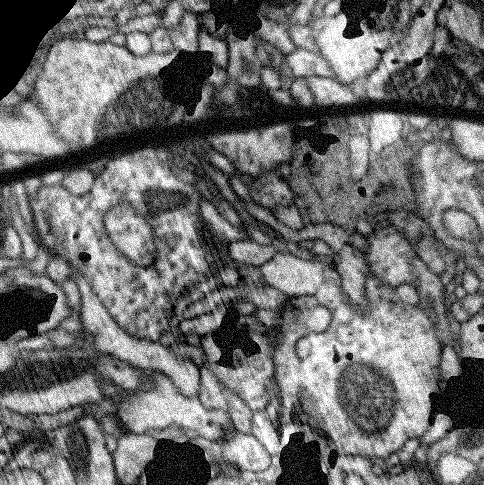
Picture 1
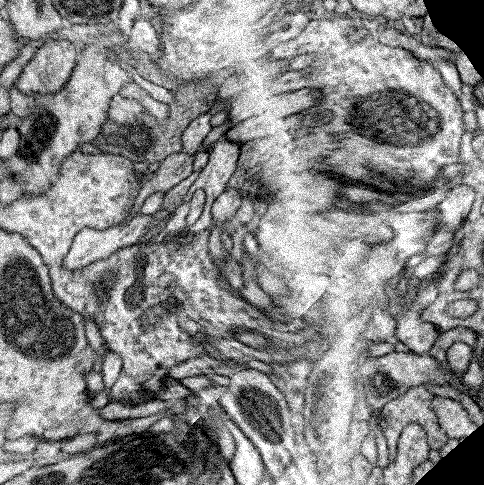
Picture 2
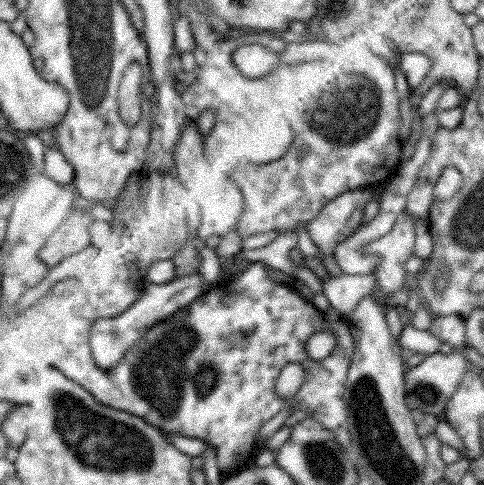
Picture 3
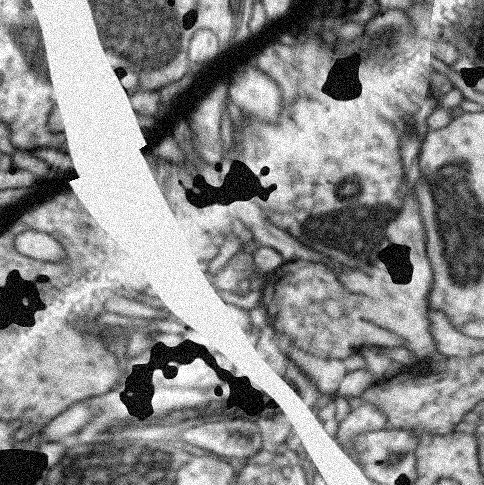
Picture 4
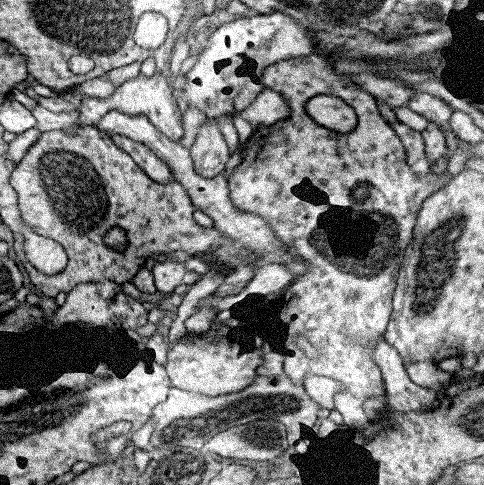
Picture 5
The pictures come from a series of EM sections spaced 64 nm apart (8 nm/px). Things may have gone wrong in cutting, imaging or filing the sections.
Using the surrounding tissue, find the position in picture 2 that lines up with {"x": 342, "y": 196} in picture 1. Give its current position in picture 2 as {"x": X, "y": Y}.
{"x": 165, "y": 120}

